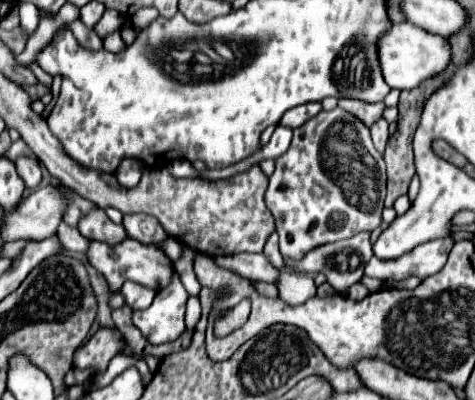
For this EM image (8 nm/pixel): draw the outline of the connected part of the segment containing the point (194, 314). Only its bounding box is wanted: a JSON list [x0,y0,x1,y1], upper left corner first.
[184,298,200,330]

